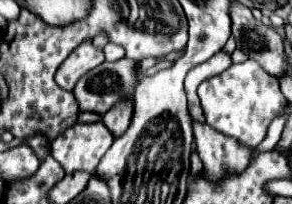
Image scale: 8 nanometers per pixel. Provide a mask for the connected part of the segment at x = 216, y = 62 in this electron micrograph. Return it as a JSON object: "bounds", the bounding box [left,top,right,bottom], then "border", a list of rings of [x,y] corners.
{"bounds":[185,51,231,121],"border":[[[225,51],[215,53],[209,61],[197,65],[195,69],[191,69],[185,77],[185,91],[187,91],[187,101],[189,101],[189,113],[193,119],[201,121],[203,113],[201,113],[201,105],[199,105],[199,97],[197,97],[197,87],[199,83],[203,83],[205,79],[219,75],[231,65],[231,55],[227,55]]]}

